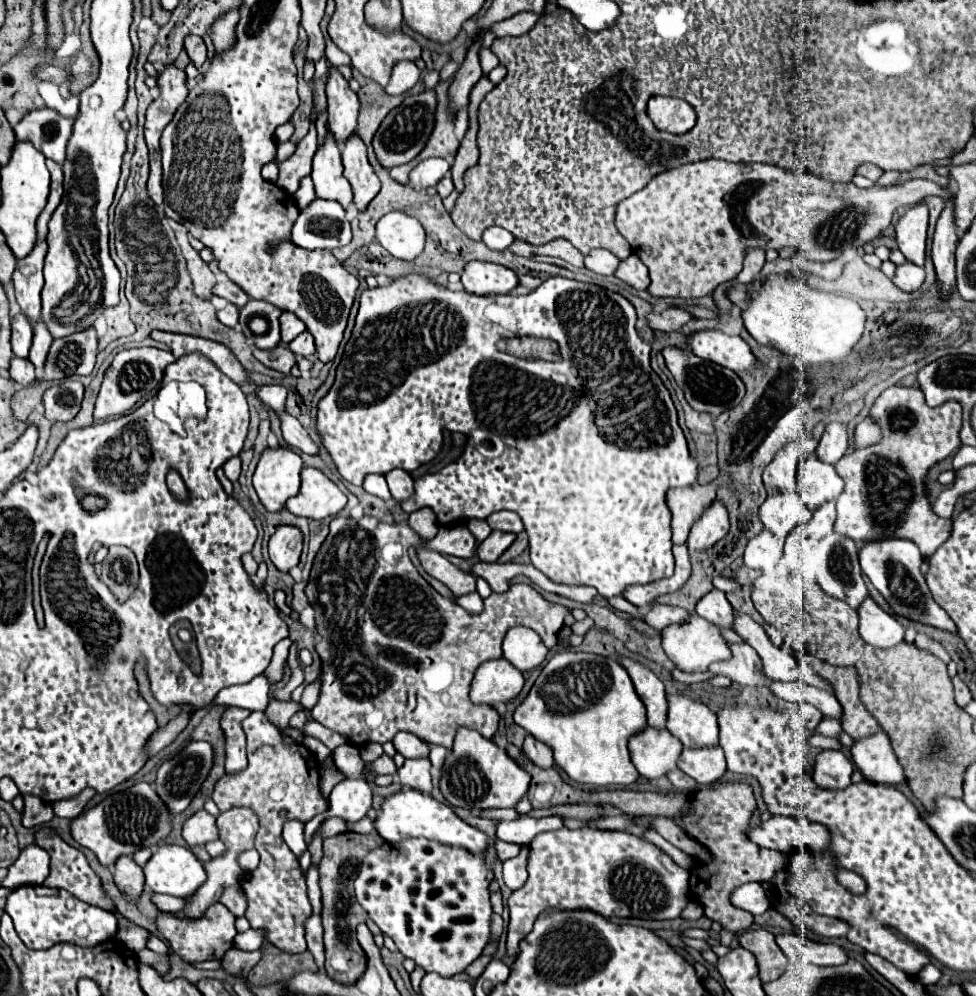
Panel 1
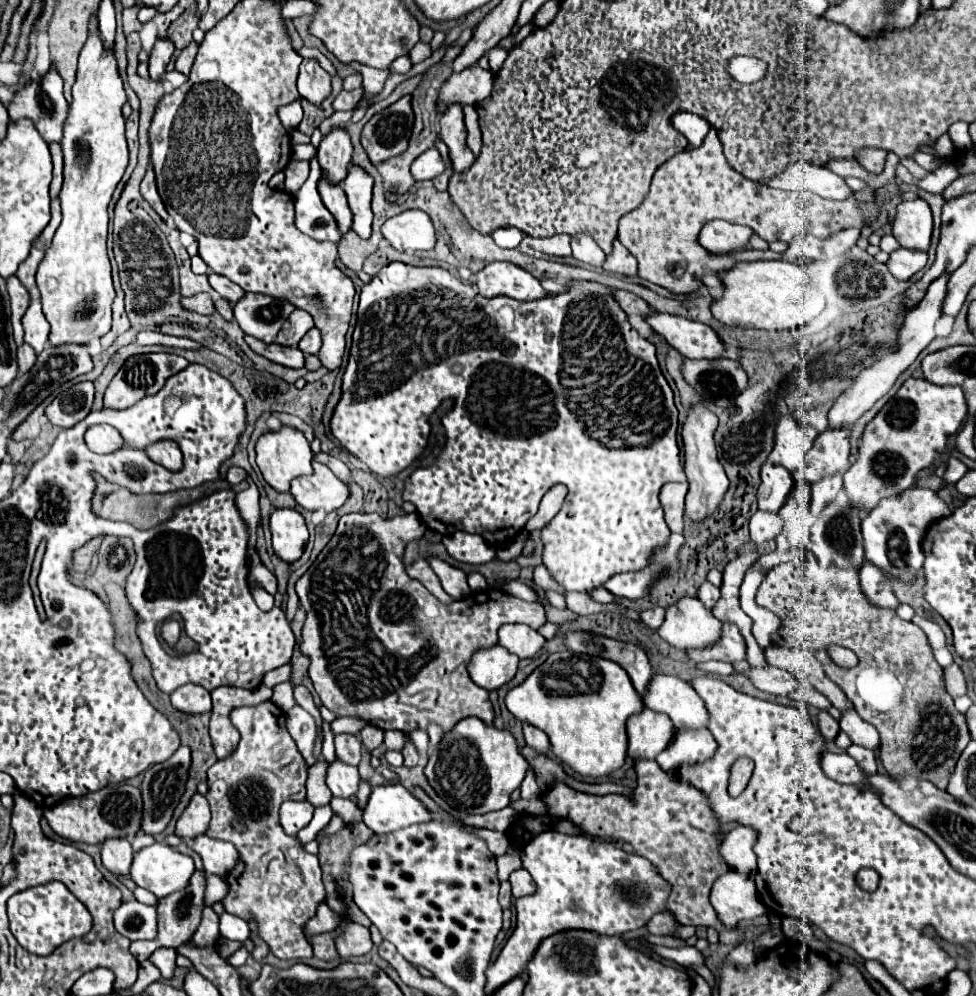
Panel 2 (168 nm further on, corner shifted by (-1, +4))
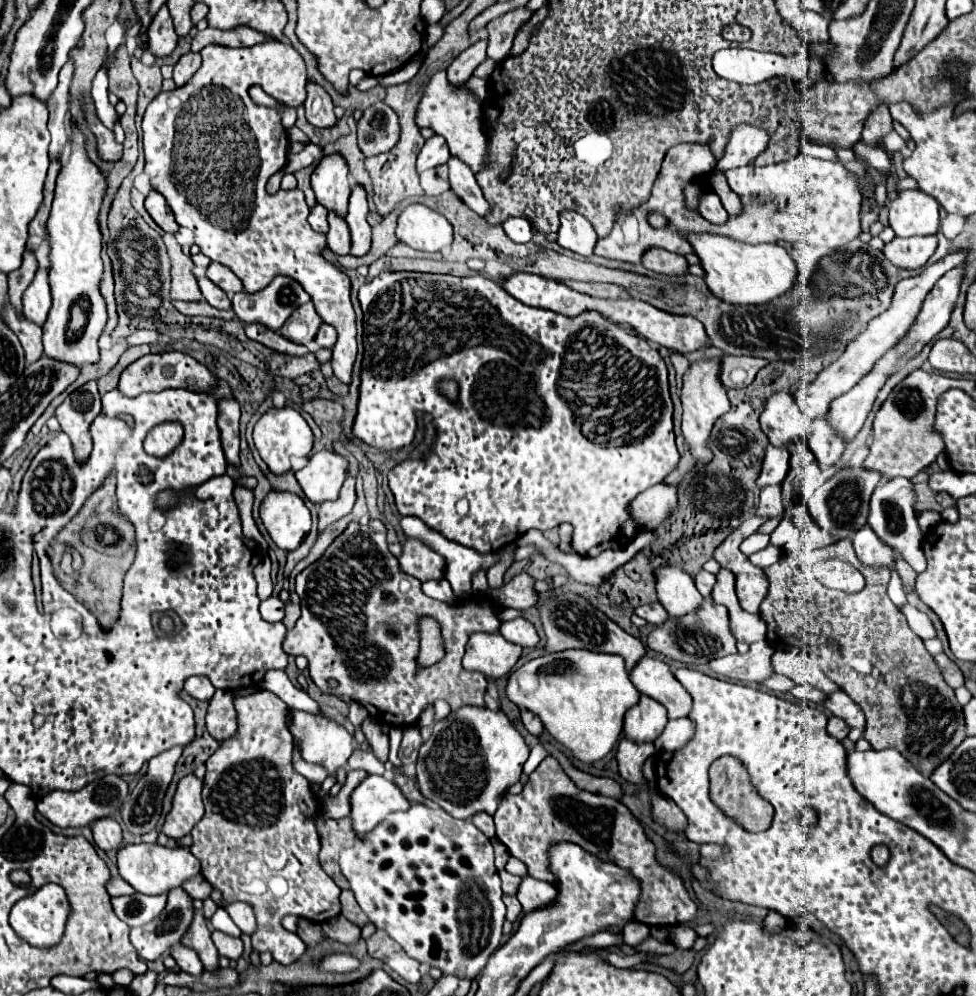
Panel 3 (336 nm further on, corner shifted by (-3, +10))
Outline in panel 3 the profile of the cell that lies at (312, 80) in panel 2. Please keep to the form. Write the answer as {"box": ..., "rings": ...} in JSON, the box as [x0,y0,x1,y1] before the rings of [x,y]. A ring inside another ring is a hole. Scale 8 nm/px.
{"box":[303,82,337,128],"rings":[[[307,82],[307,100],[303,106],[305,106],[305,118],[309,124],[317,128],[331,128],[337,124],[333,102],[321,86]]]}

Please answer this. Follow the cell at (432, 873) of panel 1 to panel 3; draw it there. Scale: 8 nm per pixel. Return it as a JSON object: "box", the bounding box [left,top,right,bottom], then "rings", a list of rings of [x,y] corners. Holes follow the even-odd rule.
{"box":[341,804,505,978],"rings":[[[411,804],[405,812],[389,814],[351,848],[341,852],[341,872],[369,920],[385,930],[409,958],[439,968],[443,974],[477,978],[489,956],[499,948],[505,920],[501,878],[493,864],[493,846],[471,820],[455,820],[445,810]]]}

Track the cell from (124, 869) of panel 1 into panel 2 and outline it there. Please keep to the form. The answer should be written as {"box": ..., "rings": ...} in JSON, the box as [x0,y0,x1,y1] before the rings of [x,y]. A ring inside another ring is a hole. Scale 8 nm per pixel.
{"box":[103,840,133,876],"rings":[[[107,840],[103,844],[103,866],[117,874],[117,876],[129,876],[131,864],[133,864],[133,850],[129,840]]]}

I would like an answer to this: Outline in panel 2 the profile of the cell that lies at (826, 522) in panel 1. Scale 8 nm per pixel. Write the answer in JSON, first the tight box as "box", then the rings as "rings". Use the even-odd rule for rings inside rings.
{"box":[811,476,843,514],"rings":[[[831,476],[825,480],[819,480],[817,484],[811,486],[811,508],[815,514],[819,514],[829,502],[833,502],[833,498],[837,498],[839,490],[843,486],[841,476]]]}

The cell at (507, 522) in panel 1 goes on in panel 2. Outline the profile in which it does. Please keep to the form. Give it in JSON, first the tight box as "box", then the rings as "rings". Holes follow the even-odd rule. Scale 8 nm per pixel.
{"box":[525,484,567,532],"rings":[[[555,484],[543,496],[537,514],[528,520],[527,524],[525,524],[525,530],[527,532],[539,530],[547,520],[551,520],[559,512],[567,492],[567,488],[563,484]]]}

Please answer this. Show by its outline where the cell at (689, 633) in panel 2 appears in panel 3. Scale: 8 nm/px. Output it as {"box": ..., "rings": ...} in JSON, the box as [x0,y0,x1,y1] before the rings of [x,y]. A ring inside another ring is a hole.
{"box":[655,566,703,616],"rings":[[[661,566],[655,570],[655,582],[657,582],[657,598],[663,604],[663,608],[669,612],[669,616],[683,616],[691,610],[697,610],[701,606],[703,596],[695,588],[693,578],[681,568],[681,566]]]}

